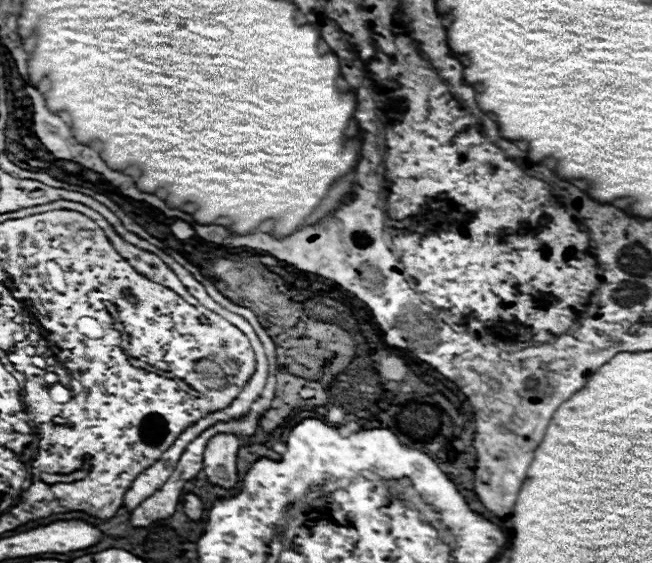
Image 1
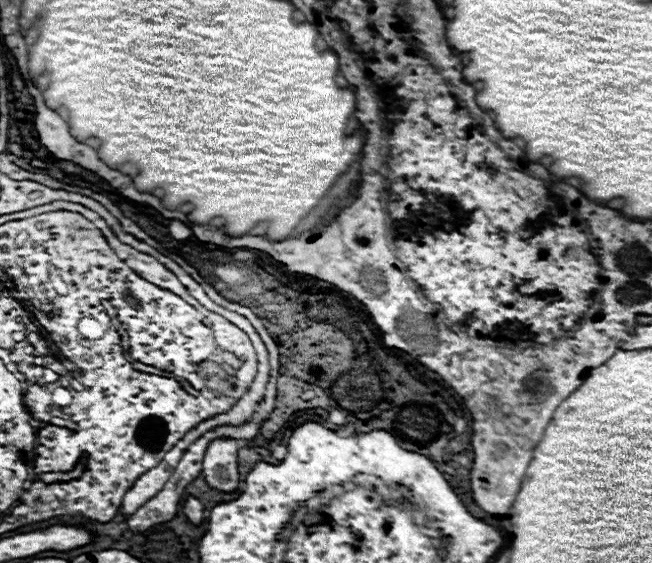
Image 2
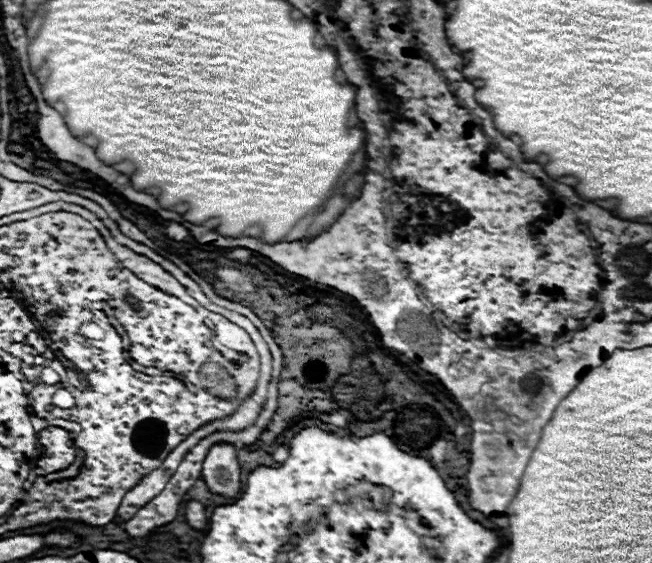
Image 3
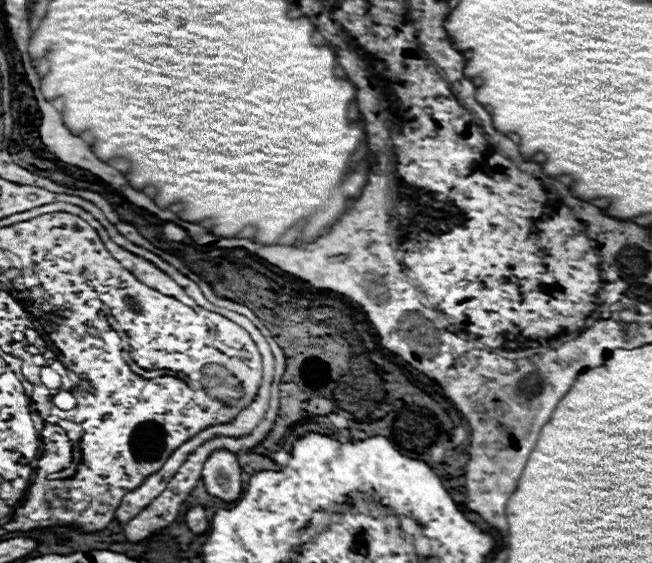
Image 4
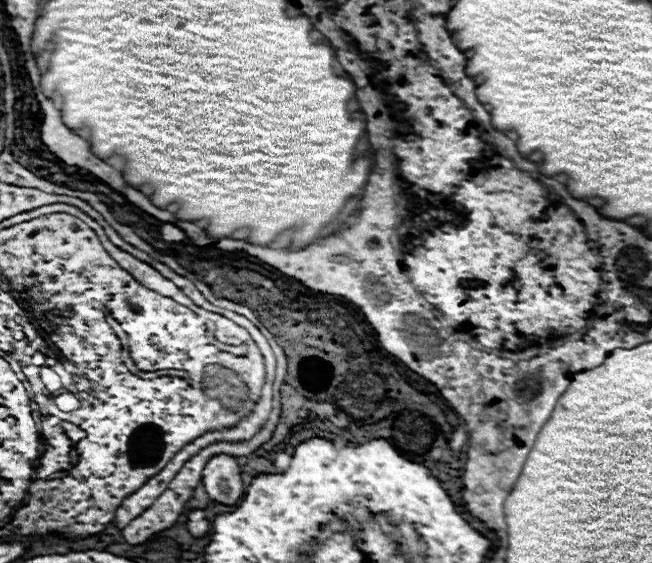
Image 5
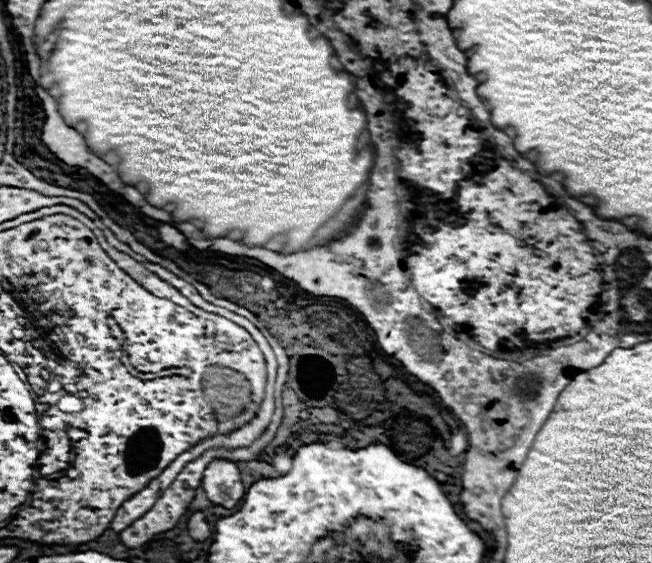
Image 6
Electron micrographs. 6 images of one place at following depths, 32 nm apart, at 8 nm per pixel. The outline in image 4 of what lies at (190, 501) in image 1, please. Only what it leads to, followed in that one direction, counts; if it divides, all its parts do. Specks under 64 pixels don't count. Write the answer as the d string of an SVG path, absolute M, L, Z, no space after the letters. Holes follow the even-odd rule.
M190 506L186 510L186 524L194 534L202 534L208 528L208 518L202 506Z

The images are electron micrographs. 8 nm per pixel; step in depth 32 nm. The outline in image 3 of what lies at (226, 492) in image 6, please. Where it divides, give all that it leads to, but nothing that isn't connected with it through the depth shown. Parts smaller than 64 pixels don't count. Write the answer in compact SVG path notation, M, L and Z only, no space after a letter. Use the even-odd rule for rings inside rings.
M224 442L214 444L204 458L202 478L212 492L228 498L236 496L240 492L240 466L236 458L236 446Z

